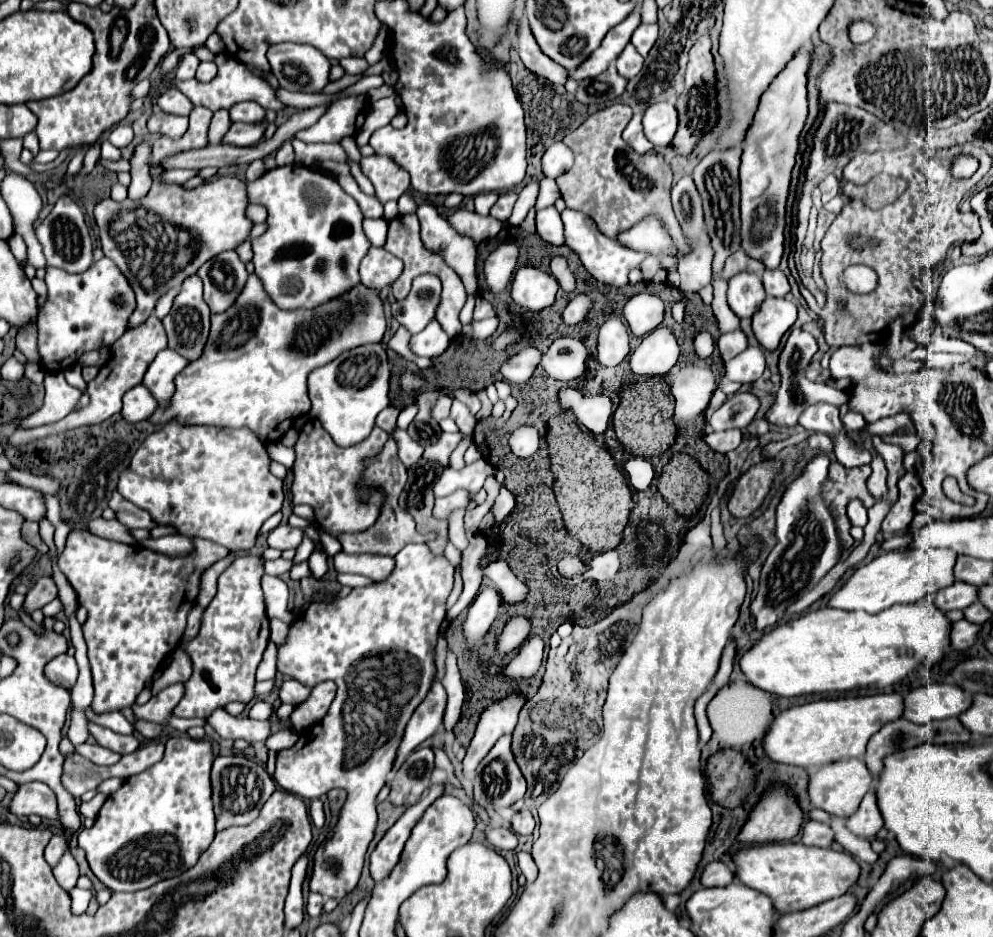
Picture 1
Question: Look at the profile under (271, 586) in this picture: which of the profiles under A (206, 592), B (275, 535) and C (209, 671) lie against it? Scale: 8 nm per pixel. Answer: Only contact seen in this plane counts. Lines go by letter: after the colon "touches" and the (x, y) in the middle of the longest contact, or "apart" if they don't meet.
A: apart
B: apart
C: touches (263, 597)

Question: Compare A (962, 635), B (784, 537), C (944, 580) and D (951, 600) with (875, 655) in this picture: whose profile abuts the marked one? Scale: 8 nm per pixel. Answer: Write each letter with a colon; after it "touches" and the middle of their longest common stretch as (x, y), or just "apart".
A: touches (948, 635)
B: touches (775, 625)
C: touches (880, 610)
D: touches (935, 606)

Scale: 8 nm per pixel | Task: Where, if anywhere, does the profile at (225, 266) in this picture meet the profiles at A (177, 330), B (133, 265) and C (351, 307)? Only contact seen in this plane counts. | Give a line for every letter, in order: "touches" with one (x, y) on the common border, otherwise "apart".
A: touches (202, 292)
B: touches (213, 257)
C: touches (235, 299)

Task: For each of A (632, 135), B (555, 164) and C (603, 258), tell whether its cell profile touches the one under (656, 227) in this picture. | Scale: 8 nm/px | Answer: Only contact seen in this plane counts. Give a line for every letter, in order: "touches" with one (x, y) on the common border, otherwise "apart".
A: apart
B: apart
C: touches (633, 248)

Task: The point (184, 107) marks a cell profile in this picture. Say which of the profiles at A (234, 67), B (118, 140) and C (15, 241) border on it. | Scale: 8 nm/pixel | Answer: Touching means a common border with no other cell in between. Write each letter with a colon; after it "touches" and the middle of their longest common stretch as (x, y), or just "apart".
A: touches (177, 90)
B: apart
C: apart

